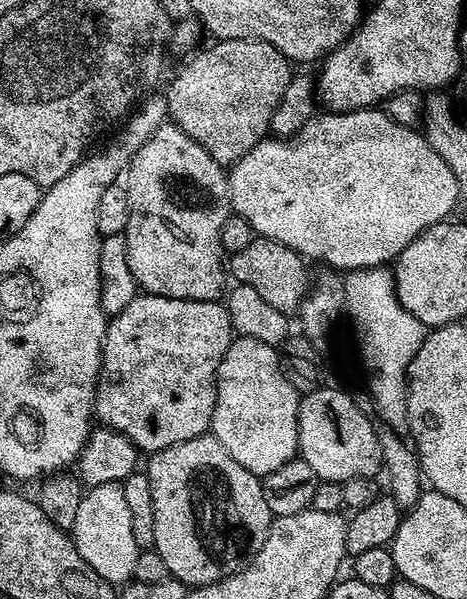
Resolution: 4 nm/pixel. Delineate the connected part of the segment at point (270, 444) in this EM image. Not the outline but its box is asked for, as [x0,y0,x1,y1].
[210,336,301,478]

